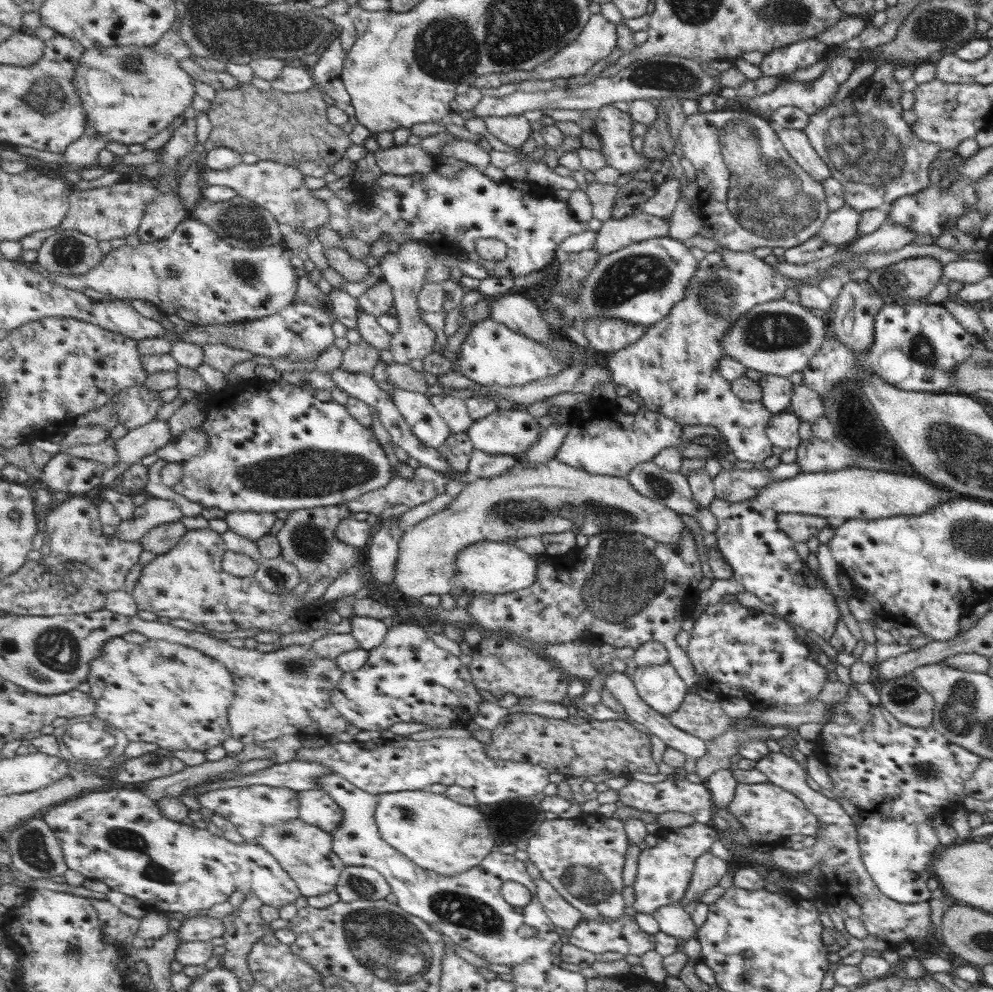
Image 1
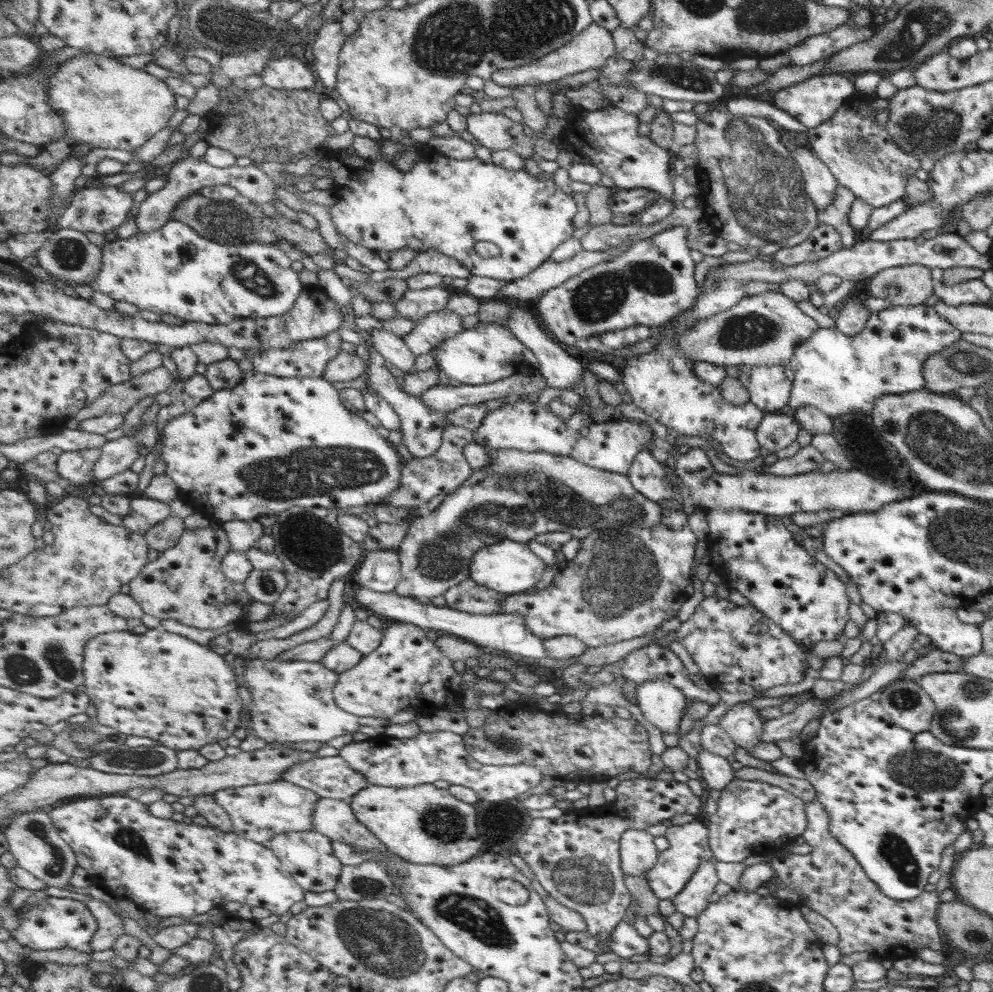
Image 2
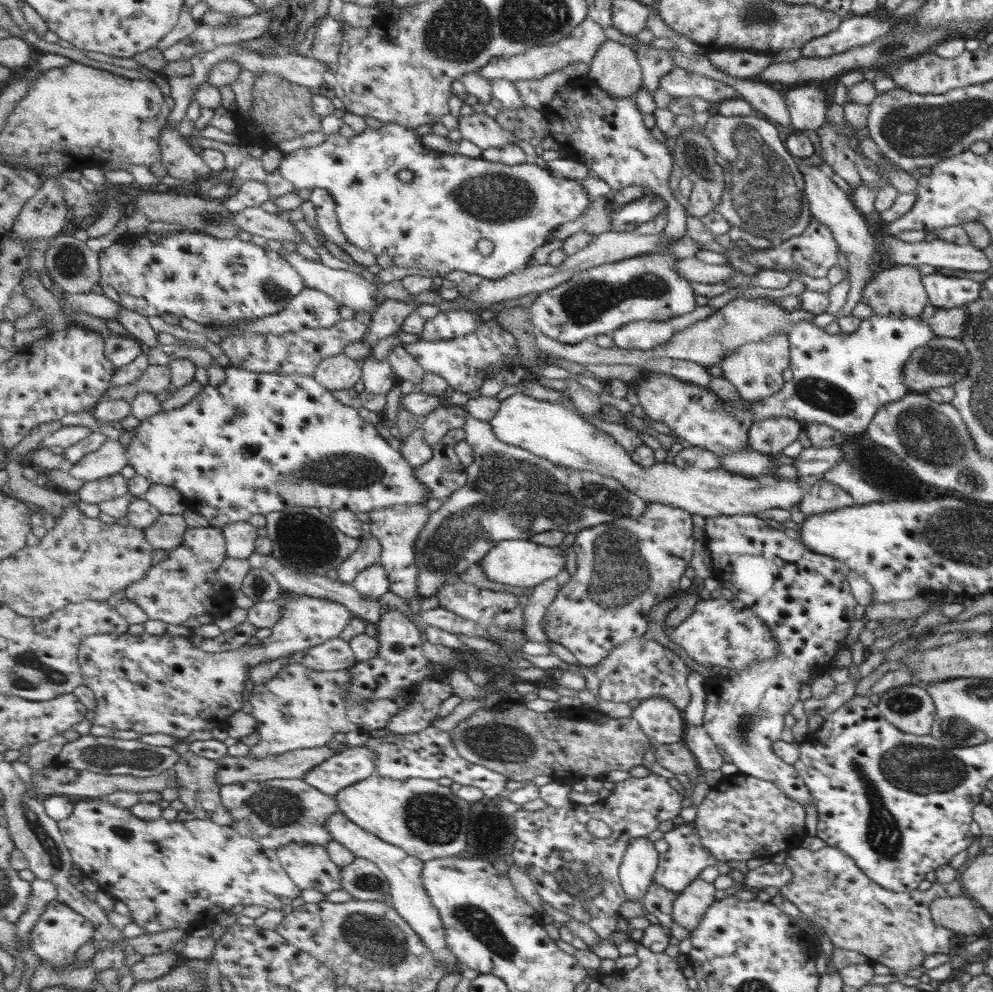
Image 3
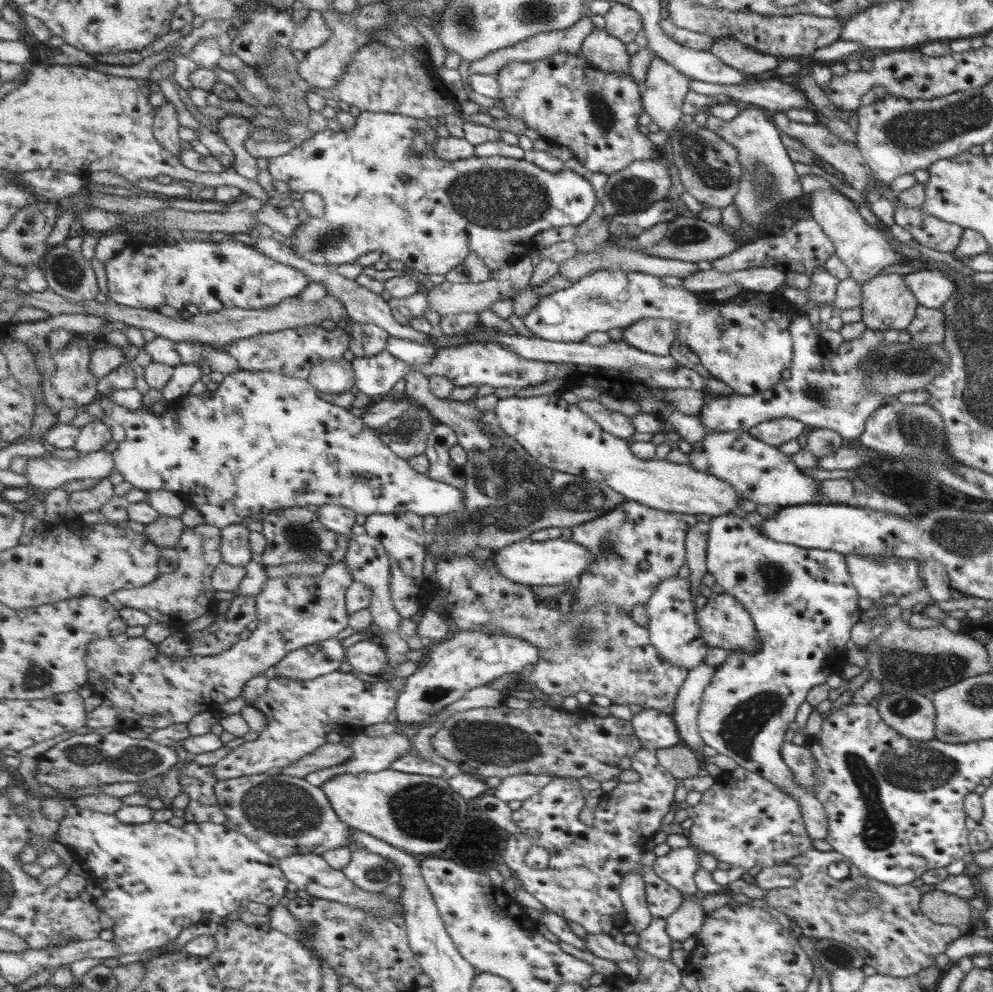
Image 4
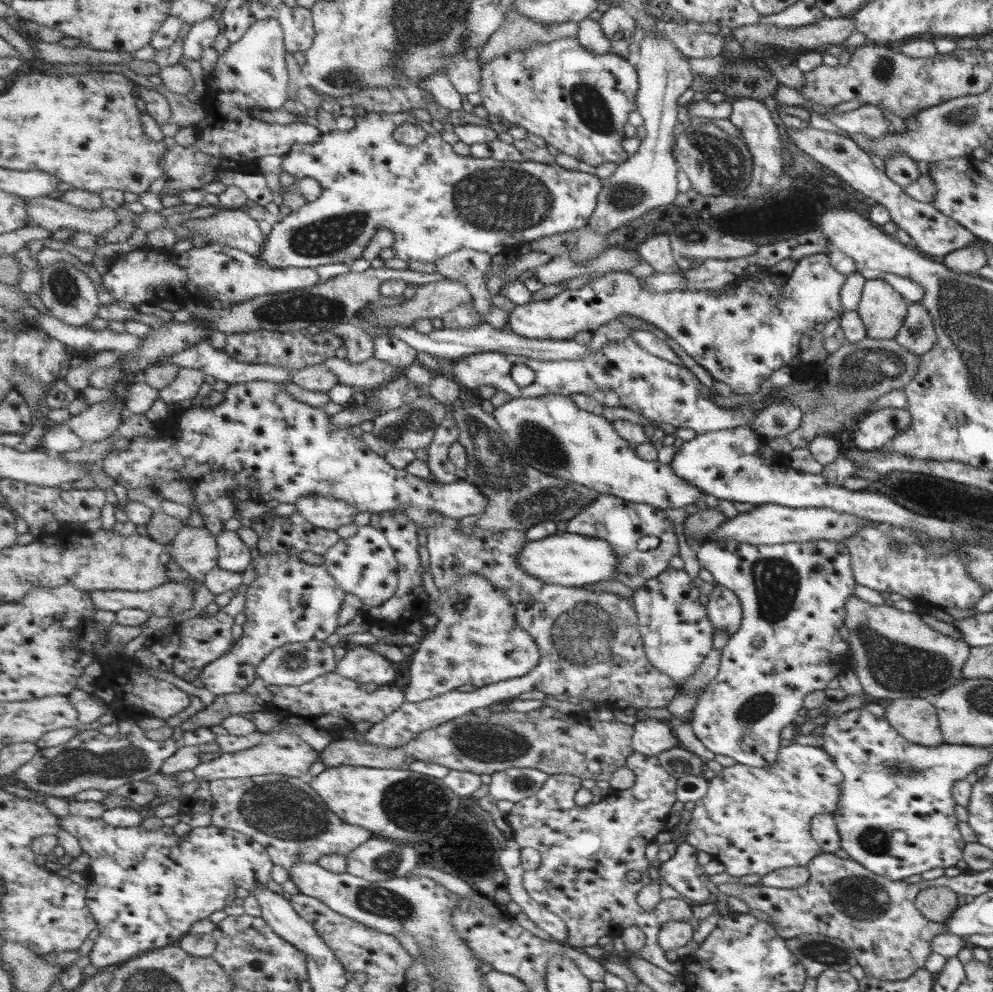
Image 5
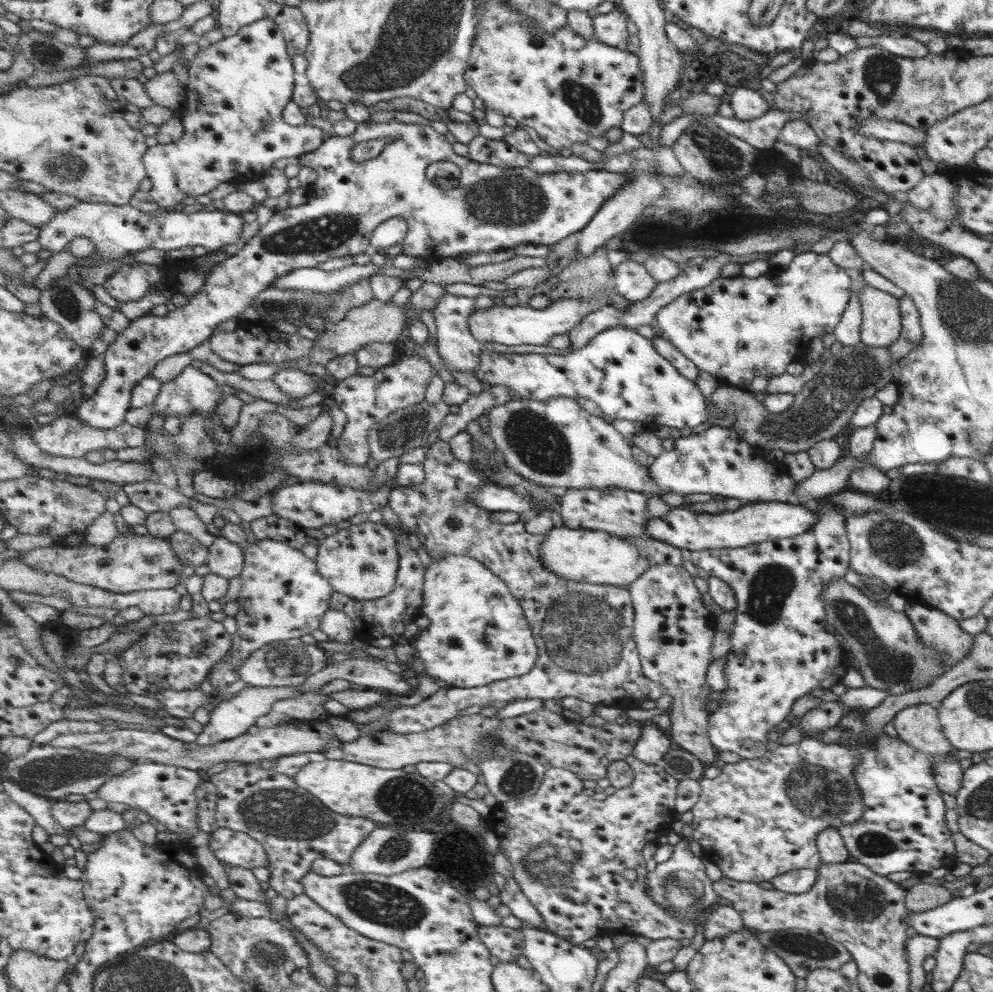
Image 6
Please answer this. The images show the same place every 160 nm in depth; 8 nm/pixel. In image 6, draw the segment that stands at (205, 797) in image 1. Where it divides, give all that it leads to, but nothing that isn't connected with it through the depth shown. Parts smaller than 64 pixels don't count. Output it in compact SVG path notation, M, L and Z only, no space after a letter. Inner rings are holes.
M239 763L214 774L209 780L218 788L219 826L249 833L264 844L269 857L269 886L286 901L304 893L303 880L320 858L332 858L351 871L356 848L381 826L361 816L343 816L327 808L313 793L301 788L294 777L269 768Z

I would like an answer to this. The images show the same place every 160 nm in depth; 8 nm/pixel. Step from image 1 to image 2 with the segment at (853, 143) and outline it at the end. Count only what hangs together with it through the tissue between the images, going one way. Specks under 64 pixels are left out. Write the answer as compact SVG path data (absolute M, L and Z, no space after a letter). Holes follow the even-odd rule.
M851 97L845 100L825 122L808 128L806 144L812 153L830 170L839 185L844 186L872 208L879 208L902 199L906 192L908 176L914 176L919 167L918 160L897 148L883 131L875 125L875 109L868 107L870 98Z

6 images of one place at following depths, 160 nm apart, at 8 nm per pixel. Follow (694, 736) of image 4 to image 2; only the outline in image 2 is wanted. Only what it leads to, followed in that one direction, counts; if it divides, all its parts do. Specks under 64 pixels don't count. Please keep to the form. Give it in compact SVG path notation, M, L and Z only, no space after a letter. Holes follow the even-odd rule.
M701 748L697 754L700 779L705 788L723 790L735 781L733 769L727 760L721 756L715 756L712 752Z

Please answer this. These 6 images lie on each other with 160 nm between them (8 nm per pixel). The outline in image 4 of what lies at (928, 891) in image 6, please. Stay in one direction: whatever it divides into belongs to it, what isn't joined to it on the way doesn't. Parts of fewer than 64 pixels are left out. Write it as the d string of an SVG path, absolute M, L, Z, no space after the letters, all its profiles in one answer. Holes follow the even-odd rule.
M930 890L921 896L919 912L936 924L961 927L970 925L971 907L964 899L942 890Z

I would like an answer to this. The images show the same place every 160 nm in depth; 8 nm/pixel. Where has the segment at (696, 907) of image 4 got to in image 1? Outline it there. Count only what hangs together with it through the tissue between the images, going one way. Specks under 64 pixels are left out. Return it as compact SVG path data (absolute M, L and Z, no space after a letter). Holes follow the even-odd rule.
M706 852L696 860L696 870L689 885L685 902L701 902L706 890L717 885L717 881L728 871L730 863L727 863L710 852Z

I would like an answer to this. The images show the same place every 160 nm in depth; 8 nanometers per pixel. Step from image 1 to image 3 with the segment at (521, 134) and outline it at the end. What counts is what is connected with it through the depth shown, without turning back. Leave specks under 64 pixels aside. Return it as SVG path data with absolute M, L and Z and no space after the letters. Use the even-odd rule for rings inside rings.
M473 113L472 115L458 116L459 132L463 140L472 142L482 150L489 148L503 148L513 143L515 135L503 128L496 119L486 113Z

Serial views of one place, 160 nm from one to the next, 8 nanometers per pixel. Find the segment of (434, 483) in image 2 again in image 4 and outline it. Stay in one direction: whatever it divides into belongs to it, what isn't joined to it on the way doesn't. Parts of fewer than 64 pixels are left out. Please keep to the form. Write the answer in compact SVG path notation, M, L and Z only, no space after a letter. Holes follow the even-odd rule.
M439 423L427 442L425 455L429 458L428 475L446 484L463 490L467 484L464 468L457 465L451 458L450 451L459 444L453 428Z

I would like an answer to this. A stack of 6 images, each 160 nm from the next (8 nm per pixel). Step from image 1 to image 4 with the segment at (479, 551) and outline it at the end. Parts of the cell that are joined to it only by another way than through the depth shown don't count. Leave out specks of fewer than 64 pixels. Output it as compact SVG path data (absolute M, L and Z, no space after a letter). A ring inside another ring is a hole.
M530 538L523 539L496 551L495 562L501 574L519 584L533 586L567 584L571 578L581 576L587 570L587 566L595 562L595 555L591 553L591 550L582 544L577 544L577 541L567 541L561 538L545 542L535 542Z

